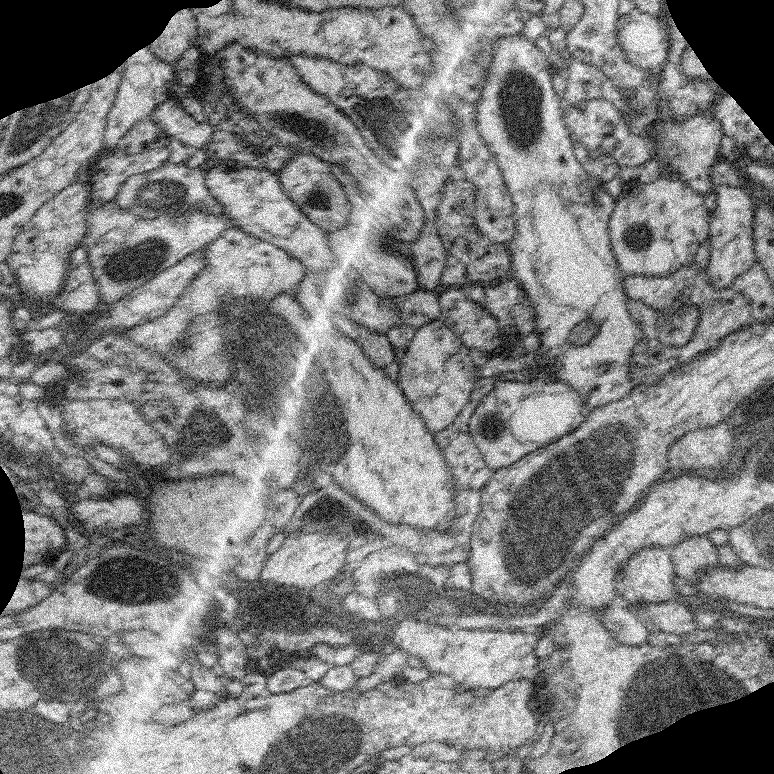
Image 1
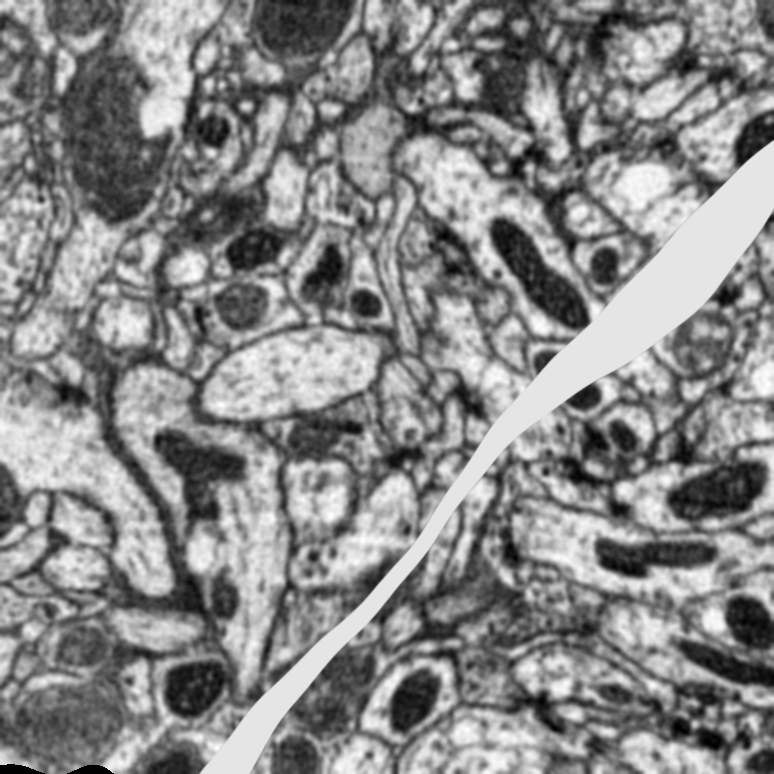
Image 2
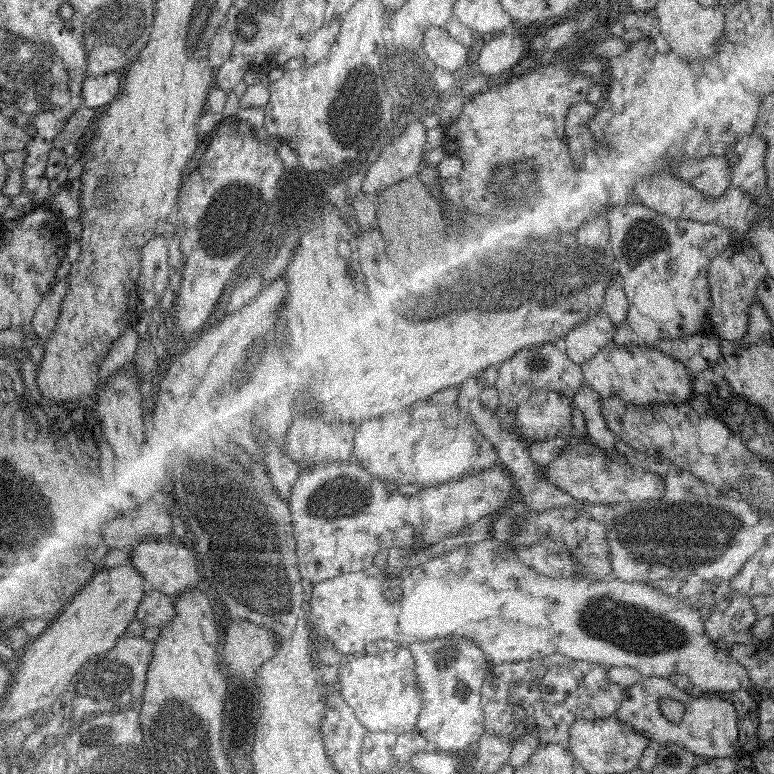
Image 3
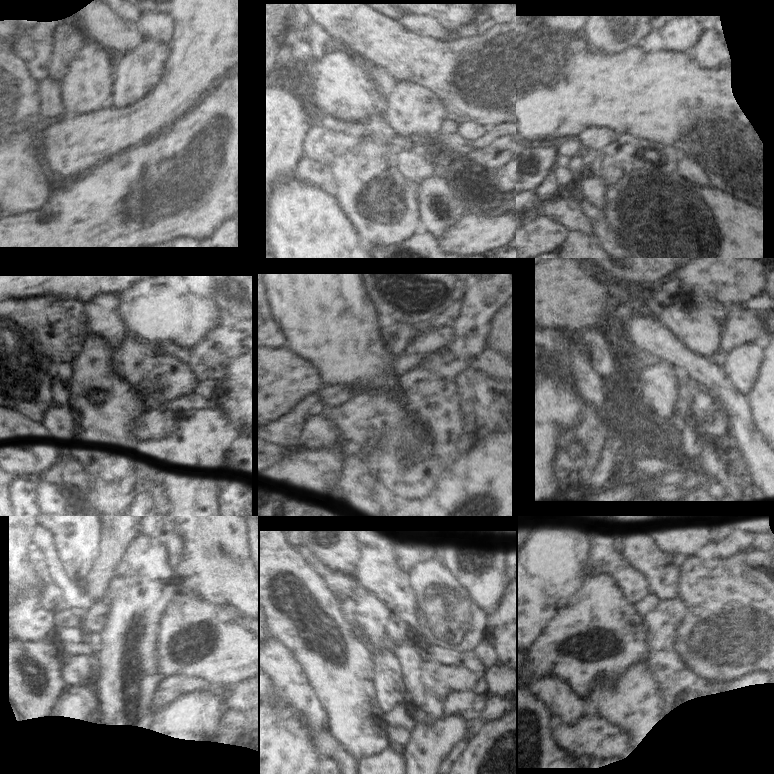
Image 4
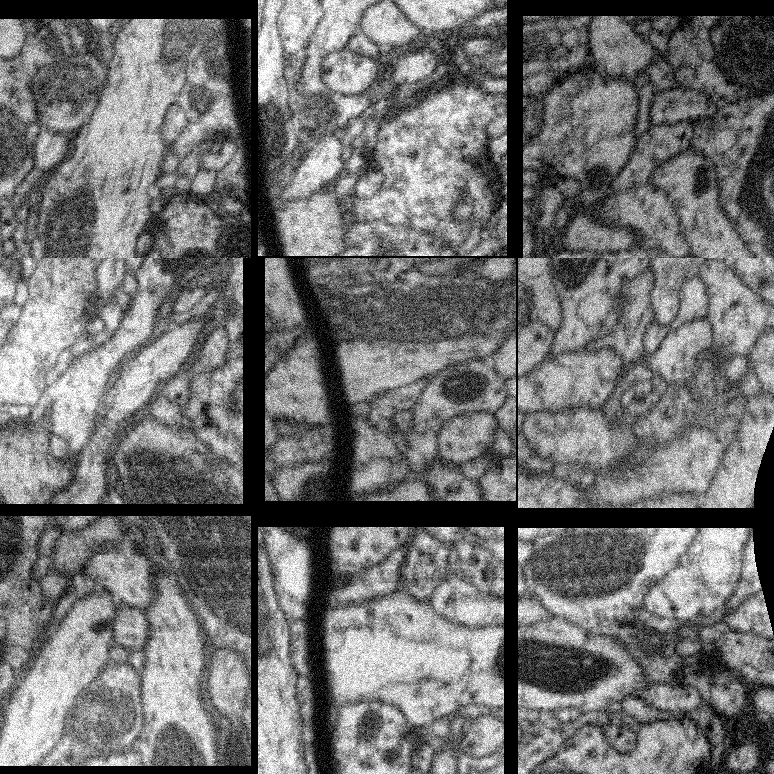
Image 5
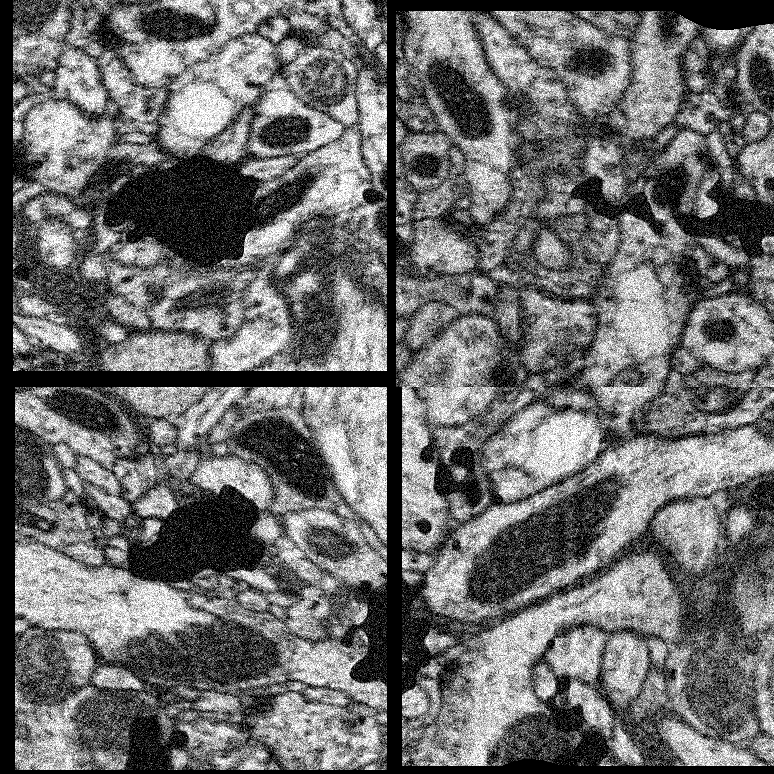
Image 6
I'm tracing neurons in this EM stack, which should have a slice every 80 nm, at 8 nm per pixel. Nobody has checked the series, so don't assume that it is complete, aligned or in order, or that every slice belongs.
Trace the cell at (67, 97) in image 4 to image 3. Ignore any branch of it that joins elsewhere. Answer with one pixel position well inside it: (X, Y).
(154, 610)

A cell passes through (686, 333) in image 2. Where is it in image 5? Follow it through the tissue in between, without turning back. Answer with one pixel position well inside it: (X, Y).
(628, 337)

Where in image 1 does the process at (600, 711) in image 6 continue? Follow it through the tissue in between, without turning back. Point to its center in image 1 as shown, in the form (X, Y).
(672, 617)

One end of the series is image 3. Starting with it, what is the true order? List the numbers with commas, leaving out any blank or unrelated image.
3, 5, 1, 6, 4, 2

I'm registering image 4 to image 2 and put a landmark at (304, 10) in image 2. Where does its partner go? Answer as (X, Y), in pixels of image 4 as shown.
(654, 217)

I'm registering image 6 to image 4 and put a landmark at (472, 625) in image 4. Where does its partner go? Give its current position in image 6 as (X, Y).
(298, 72)

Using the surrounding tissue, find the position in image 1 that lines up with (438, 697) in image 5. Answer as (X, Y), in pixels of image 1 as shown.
(582, 191)

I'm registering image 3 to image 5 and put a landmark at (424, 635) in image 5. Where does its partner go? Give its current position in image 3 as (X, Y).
(509, 584)

